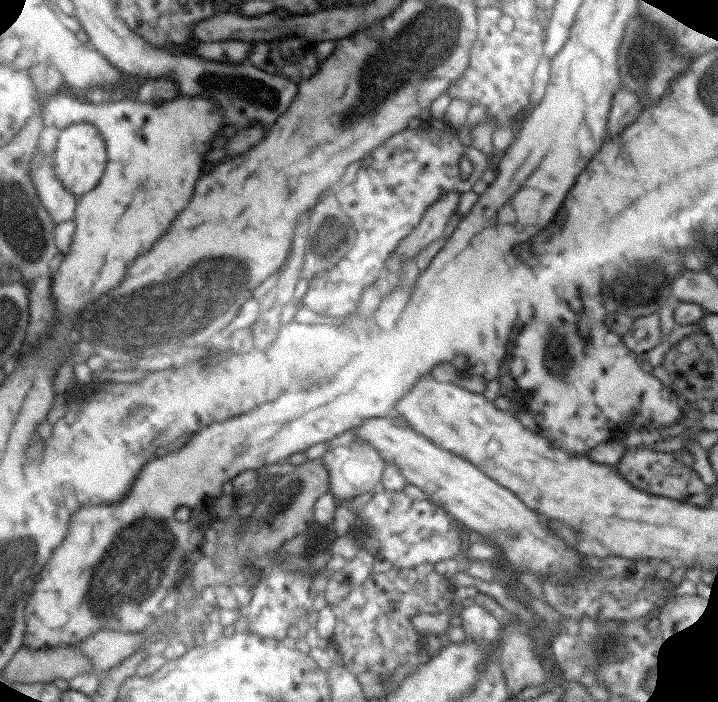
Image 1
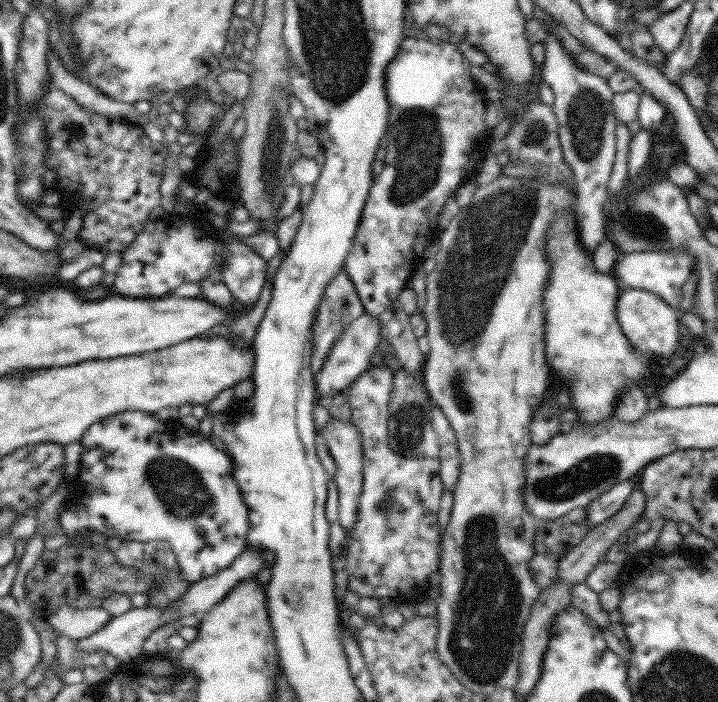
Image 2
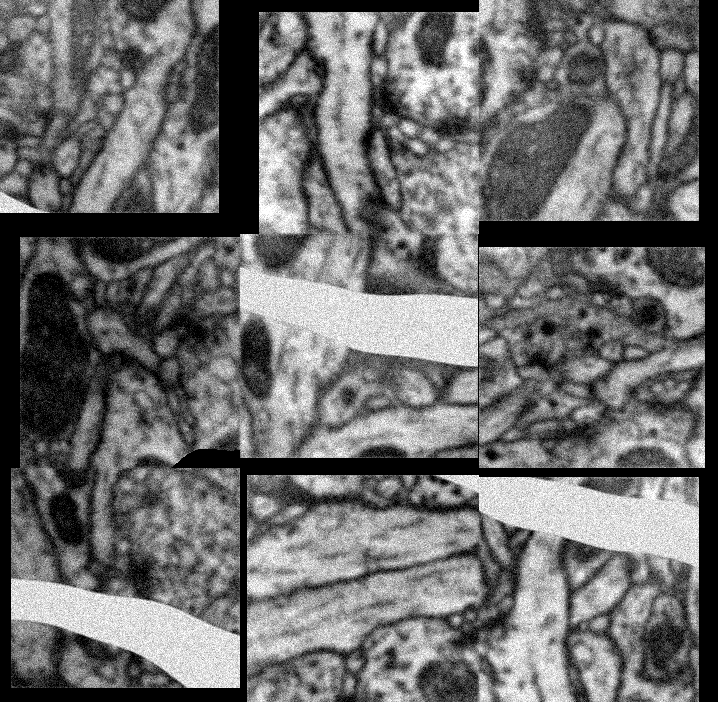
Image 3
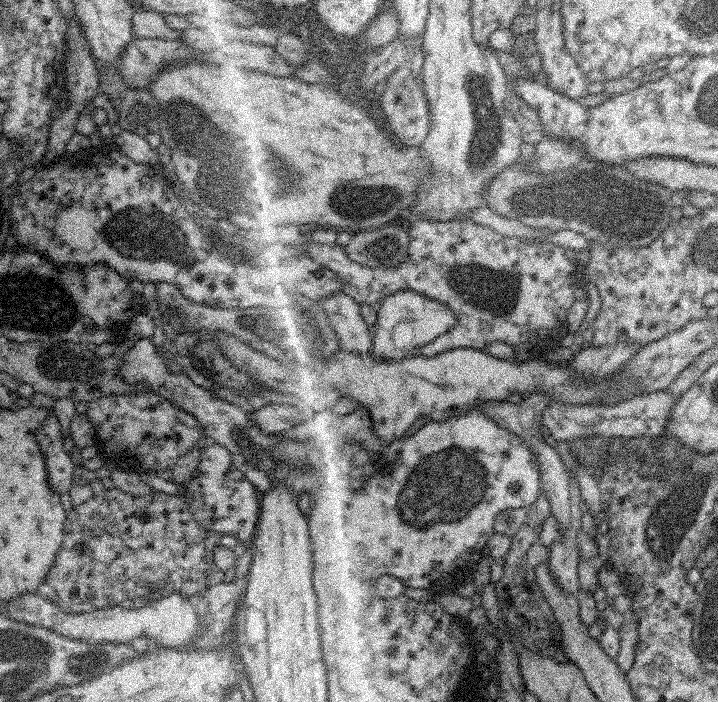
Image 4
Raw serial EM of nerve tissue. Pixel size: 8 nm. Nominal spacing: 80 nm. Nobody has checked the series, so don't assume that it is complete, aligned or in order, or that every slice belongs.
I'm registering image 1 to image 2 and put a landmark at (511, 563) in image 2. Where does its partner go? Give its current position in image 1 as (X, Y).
(350, 76)

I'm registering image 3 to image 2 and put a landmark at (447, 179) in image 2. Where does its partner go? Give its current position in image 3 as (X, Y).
(492, 102)

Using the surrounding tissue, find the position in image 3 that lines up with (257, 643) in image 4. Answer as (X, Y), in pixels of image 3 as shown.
(312, 528)

